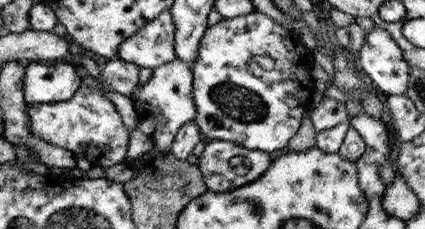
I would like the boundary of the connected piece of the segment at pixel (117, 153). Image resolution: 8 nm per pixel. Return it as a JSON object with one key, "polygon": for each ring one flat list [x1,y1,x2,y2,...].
{"polygon":[[83,85,73,98,63,102,29,104,29,115,35,136,74,152,77,158,89,160,93,167,109,168,109,166,126,161,125,154,127,154,130,131,126,128,125,121,122,120,122,115,118,112,114,101,105,96,99,87]]}

